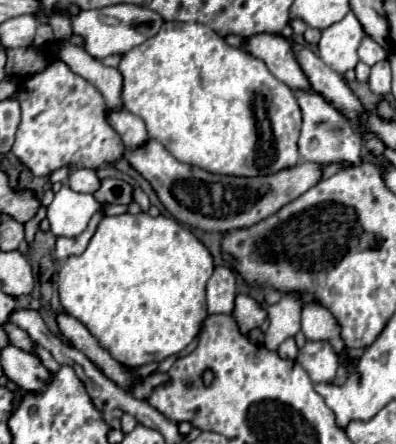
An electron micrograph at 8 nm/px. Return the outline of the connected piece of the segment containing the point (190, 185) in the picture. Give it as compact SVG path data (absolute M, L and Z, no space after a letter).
M148 139L136 149L126 149L124 159L154 187L158 199L162 201L166 211L170 211L170 215L174 215L184 225L198 227L204 231L232 231L252 227L264 217L276 213L286 203L300 197L322 177L320 165L308 161L264 177L214 175L194 165L180 163L154 139Z

